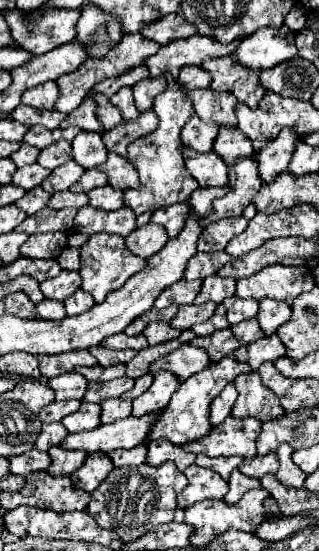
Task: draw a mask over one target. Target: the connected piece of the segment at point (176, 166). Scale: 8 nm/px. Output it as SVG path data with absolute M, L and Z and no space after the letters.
M166 76L166 80L168 88L166 92L154 98L154 108L152 108L160 120L156 132L152 132L150 136L142 136L140 140L134 140L128 152L130 162L138 168L140 186L136 190L124 192L124 204L130 206L136 214L154 212L160 206L184 202L198 188L198 182L194 180L194 176L190 176L190 172L184 166L184 156L182 156L184 146L180 140L180 130L194 114L194 108L190 108L190 100L186 100L186 94L178 92L176 80L170 80L170 76Z

